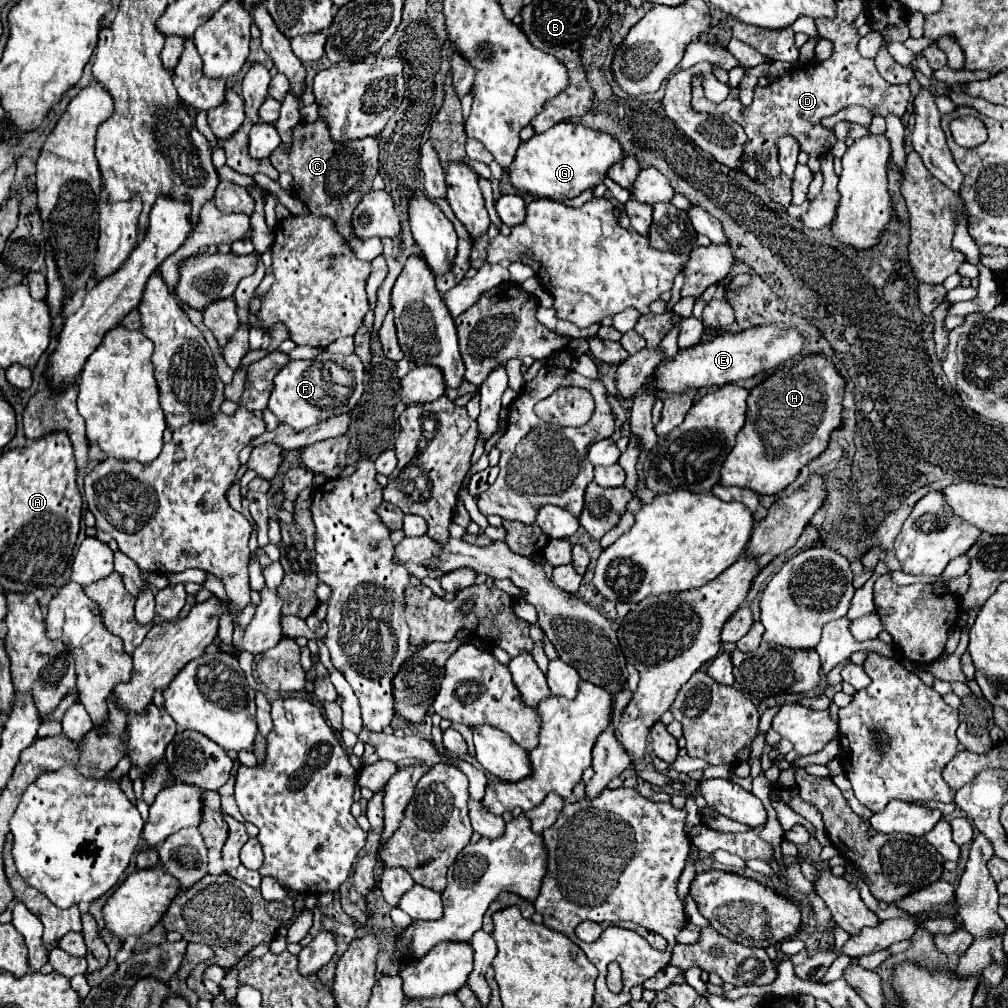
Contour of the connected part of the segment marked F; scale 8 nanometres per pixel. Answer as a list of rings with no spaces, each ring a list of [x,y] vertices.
[[[323,350],[311,360],[291,360],[275,376],[275,388],[269,398],[269,410],[295,430],[303,430],[319,424],[331,416],[349,412],[355,408],[363,394],[363,364],[357,354],[331,354]]]

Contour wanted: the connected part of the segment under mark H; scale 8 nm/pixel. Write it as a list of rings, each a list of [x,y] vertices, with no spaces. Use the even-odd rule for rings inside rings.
[[[809,354],[777,368],[749,392],[747,420],[721,468],[721,484],[749,488],[757,494],[777,494],[787,488],[799,470],[827,448],[831,432],[841,426],[843,390],[845,380],[833,360],[823,354]]]

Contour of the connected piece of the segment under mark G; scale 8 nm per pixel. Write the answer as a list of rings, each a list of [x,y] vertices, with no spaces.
[[[559,122],[547,132],[535,134],[531,140],[519,146],[509,168],[509,180],[521,192],[561,202],[601,184],[607,176],[607,170],[623,160],[623,156],[625,152],[621,144],[611,134],[571,122]]]

